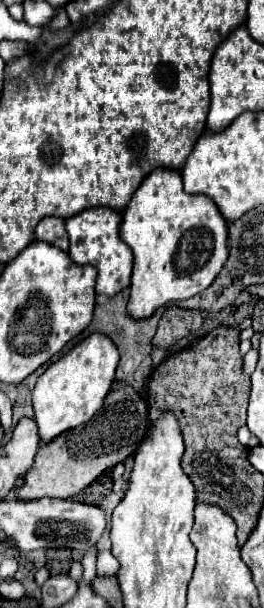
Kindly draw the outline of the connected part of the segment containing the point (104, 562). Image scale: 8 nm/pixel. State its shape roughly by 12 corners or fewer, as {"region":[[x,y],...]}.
{"region":[[111,551],[97,553],[97,577],[115,577],[119,561]]}

